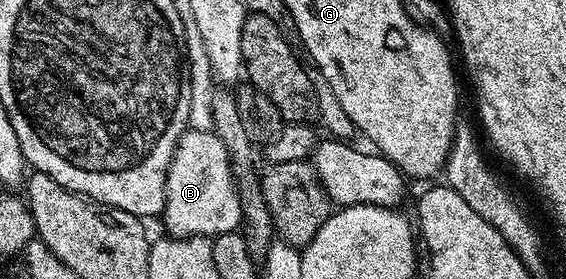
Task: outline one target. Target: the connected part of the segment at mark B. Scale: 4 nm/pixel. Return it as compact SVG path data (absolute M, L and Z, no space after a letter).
M185 129L183 135L178 139L176 144L176 150L172 155L172 162L168 168L168 178L166 179L166 199L164 200L164 211L162 214L162 222L168 228L166 231L168 237L206 237L209 239L215 239L223 235L223 233L234 233L241 228L244 220L244 202L240 196L240 190L238 188L238 177L234 172L234 166L232 160L228 157L226 147L222 143L222 139L218 139L215 132L207 131L204 129Z

